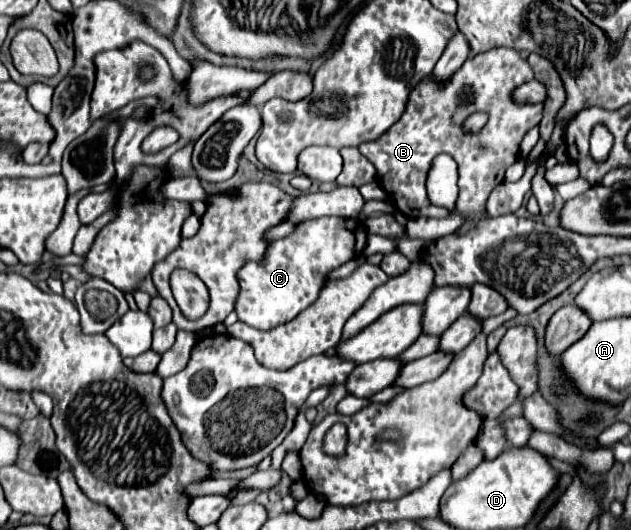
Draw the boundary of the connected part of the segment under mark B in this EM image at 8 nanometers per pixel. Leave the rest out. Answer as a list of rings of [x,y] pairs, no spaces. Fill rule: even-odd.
[[[493,49],[479,53],[455,71],[447,81],[435,81],[433,75],[425,75],[409,95],[405,113],[385,135],[375,141],[361,143],[357,149],[377,169],[377,181],[387,191],[393,205],[407,217],[449,217],[447,207],[433,205],[427,195],[427,175],[433,159],[447,153],[459,165],[459,197],[455,211],[465,219],[461,235],[475,229],[479,221],[487,217],[487,197],[503,181],[503,171],[517,159],[519,143],[529,129],[541,121],[543,105],[515,105],[511,91],[533,79],[533,71],[527,61],[515,49]],[[483,111],[489,115],[485,127],[477,133],[463,129],[469,115]]]

